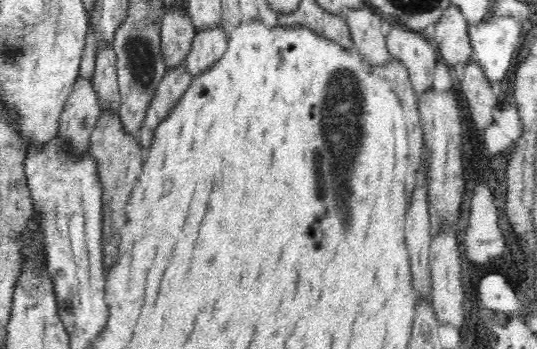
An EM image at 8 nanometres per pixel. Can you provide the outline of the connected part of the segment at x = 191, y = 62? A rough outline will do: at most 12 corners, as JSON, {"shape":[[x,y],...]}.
{"shape":[[221,24],[199,30],[184,66],[192,77],[221,60],[229,41]]}

